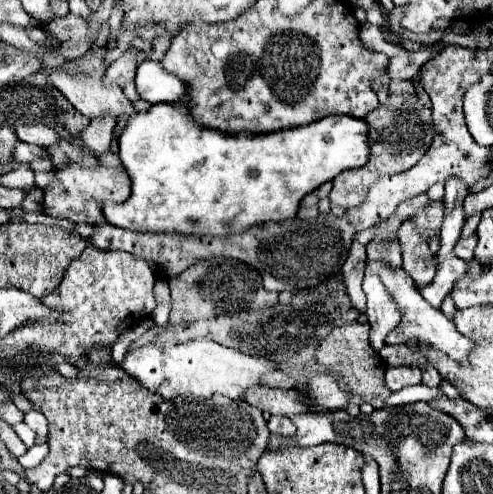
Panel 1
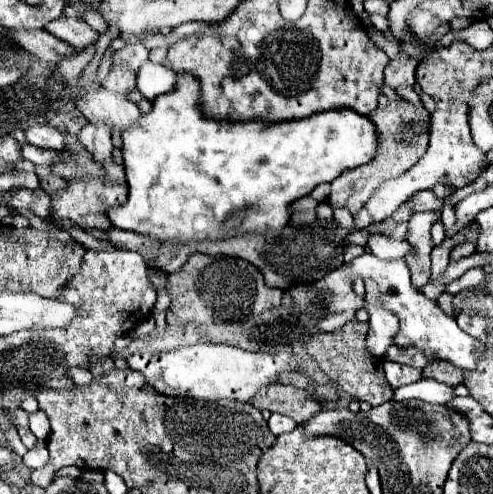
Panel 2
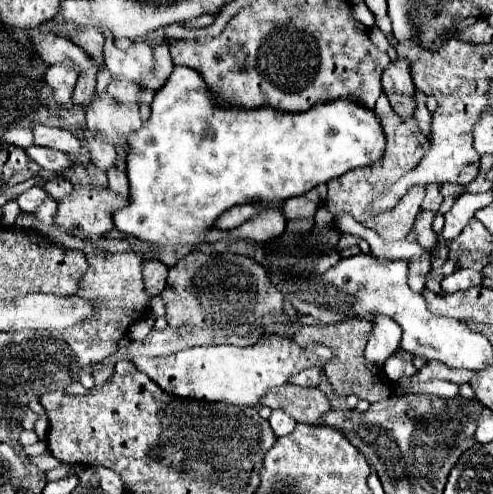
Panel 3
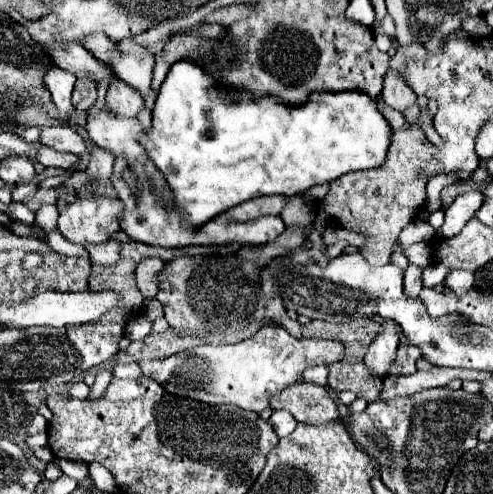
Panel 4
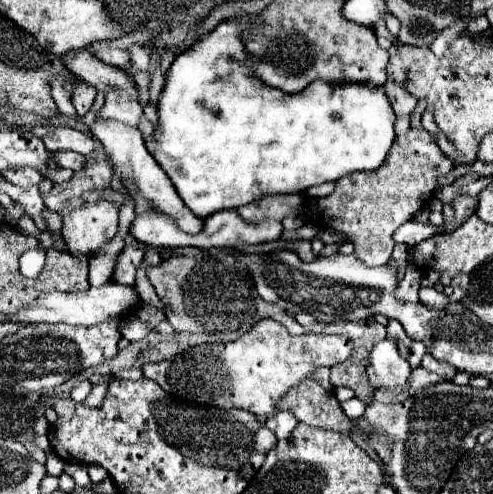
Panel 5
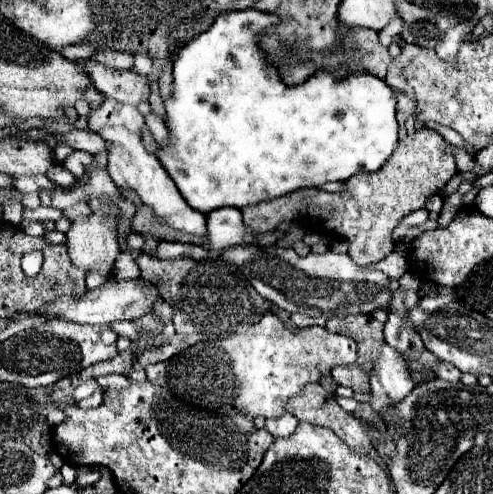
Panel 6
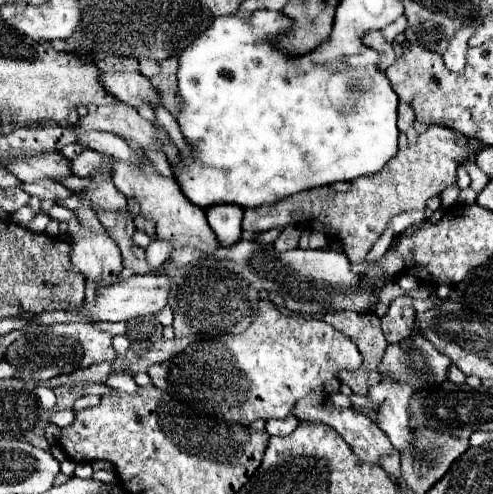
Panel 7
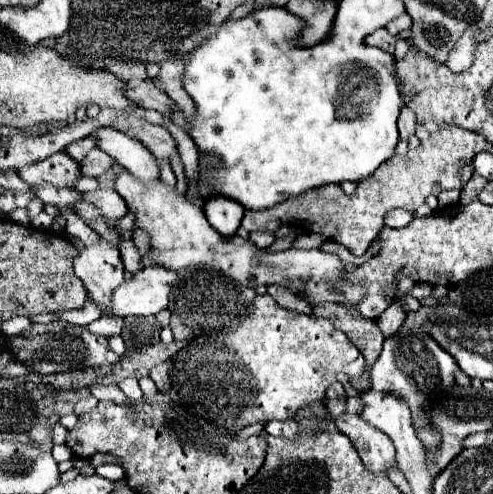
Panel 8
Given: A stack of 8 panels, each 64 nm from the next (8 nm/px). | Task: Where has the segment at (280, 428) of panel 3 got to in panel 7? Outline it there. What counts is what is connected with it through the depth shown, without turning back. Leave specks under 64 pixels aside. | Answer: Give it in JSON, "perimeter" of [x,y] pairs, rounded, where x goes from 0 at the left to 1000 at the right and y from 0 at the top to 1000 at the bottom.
{"perimeter":[[[580,842],[572,850],[544,850],[540,854],[540,874],[552,883],[584,883],[592,879],[604,864],[604,848],[600,842]]]}

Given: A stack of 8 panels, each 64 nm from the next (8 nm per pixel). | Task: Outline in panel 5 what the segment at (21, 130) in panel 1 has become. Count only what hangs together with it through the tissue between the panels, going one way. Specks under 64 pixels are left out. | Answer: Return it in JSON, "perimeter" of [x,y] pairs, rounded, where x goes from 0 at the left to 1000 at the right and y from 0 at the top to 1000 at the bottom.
{"perimeter":[[[114,259],[110,267],[97,267],[89,279],[89,296],[101,308],[118,308],[118,304],[146,304],[158,312],[187,312],[195,304],[195,283],[178,279],[174,271],[150,263],[150,259]]]}

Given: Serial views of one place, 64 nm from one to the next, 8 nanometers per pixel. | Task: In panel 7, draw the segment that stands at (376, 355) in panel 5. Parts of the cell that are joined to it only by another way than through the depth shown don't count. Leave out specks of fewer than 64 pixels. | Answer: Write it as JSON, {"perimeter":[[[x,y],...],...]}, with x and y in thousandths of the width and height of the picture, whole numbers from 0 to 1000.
{"perimeter":[[[767,769],[746,794],[755,814],[767,814],[767,862],[787,879],[791,895],[807,915],[815,915],[836,895],[836,874],[828,866],[828,806],[836,802],[828,777],[803,777],[803,769]]]}

